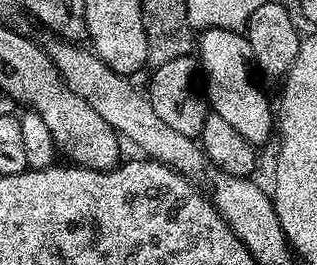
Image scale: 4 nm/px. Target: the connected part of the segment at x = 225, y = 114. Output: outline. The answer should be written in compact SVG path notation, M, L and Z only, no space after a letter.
M207 28L200 33L195 52L203 73L203 92L212 115L224 118L254 146L267 143L271 128L275 126L275 108L269 105L264 90L253 81L255 61L248 35L231 29Z

